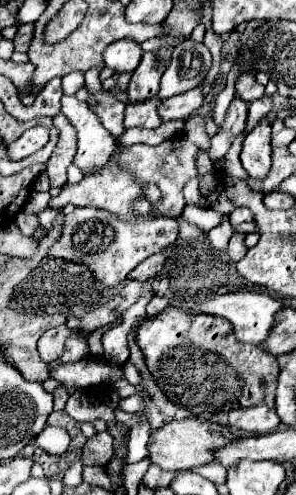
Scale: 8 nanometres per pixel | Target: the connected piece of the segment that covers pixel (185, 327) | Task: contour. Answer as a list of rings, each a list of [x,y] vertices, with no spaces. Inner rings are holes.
[[[169,305],[139,325],[135,341],[145,355],[147,369],[155,377],[159,389],[173,405],[183,407],[193,415],[215,415],[219,411],[263,403],[275,407],[279,377],[277,359],[257,345],[237,341],[233,337],[233,327],[223,317],[189,313]]]

